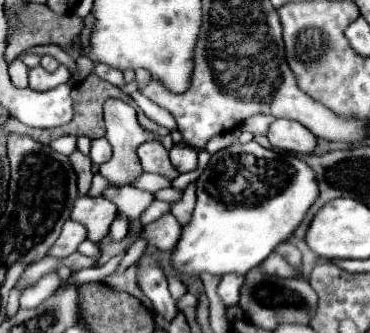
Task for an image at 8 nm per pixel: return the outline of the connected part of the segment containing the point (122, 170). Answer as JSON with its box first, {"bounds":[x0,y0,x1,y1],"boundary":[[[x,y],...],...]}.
{"bounds":[99,99,147,187],"boundary":[[[109,99],[109,101],[105,103],[105,125],[107,125],[107,135],[105,135],[105,137],[109,139],[111,147],[113,147],[113,159],[107,161],[107,163],[103,163],[103,165],[99,167],[99,171],[101,171],[101,175],[105,175],[105,177],[111,181],[111,185],[115,185],[115,187],[131,185],[139,175],[143,175],[141,163],[139,163],[137,155],[135,155],[135,149],[137,149],[141,143],[147,141],[147,131],[143,131],[143,129],[139,127],[135,109],[133,109],[129,103],[121,101],[121,99]]]}

